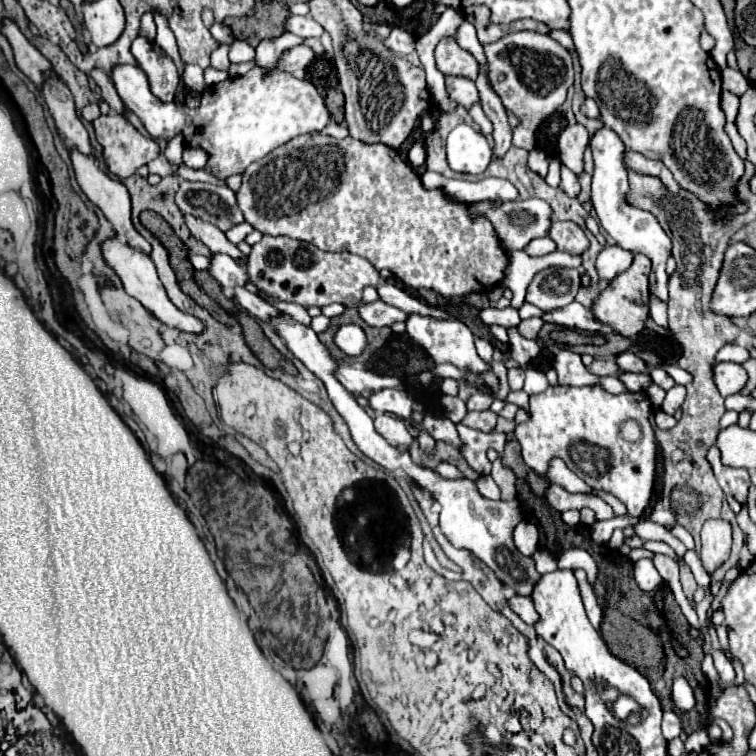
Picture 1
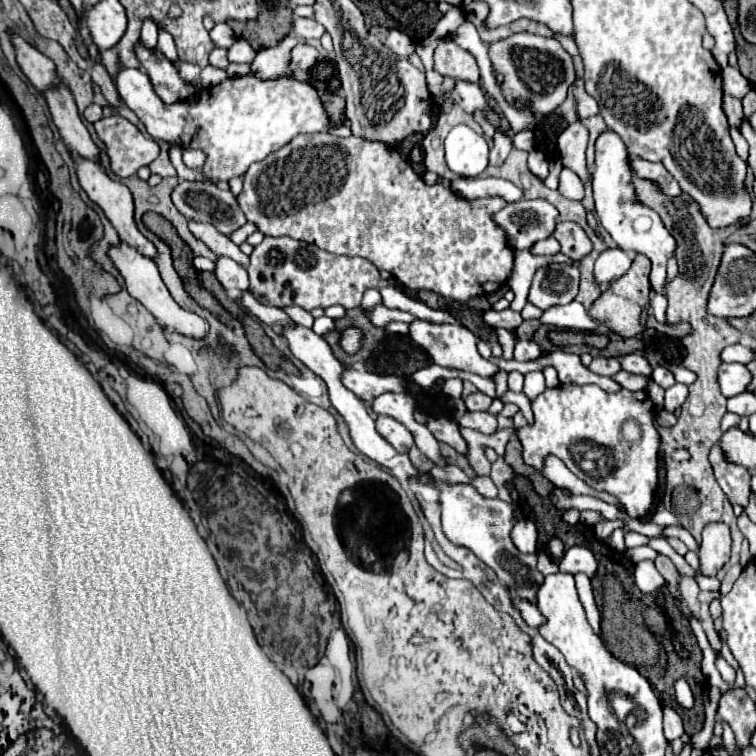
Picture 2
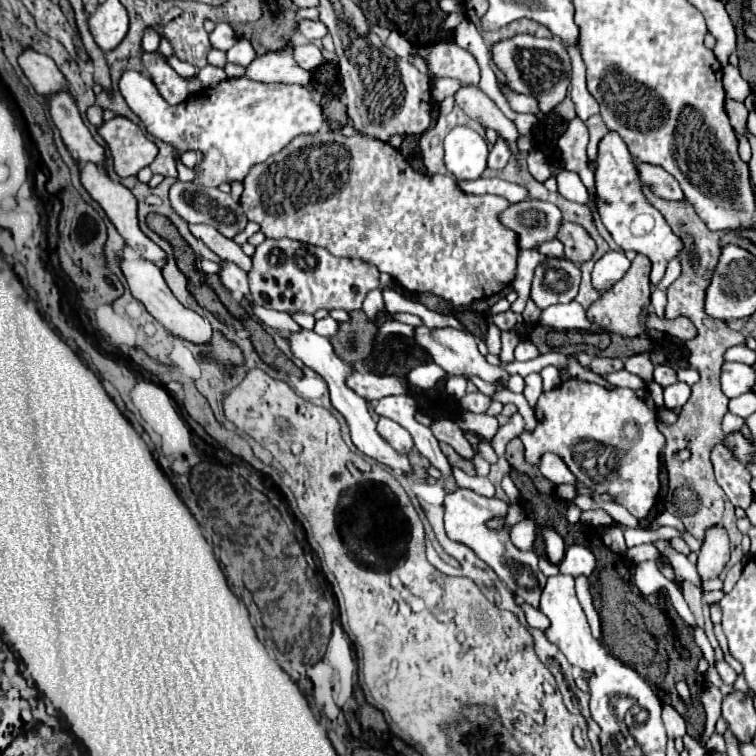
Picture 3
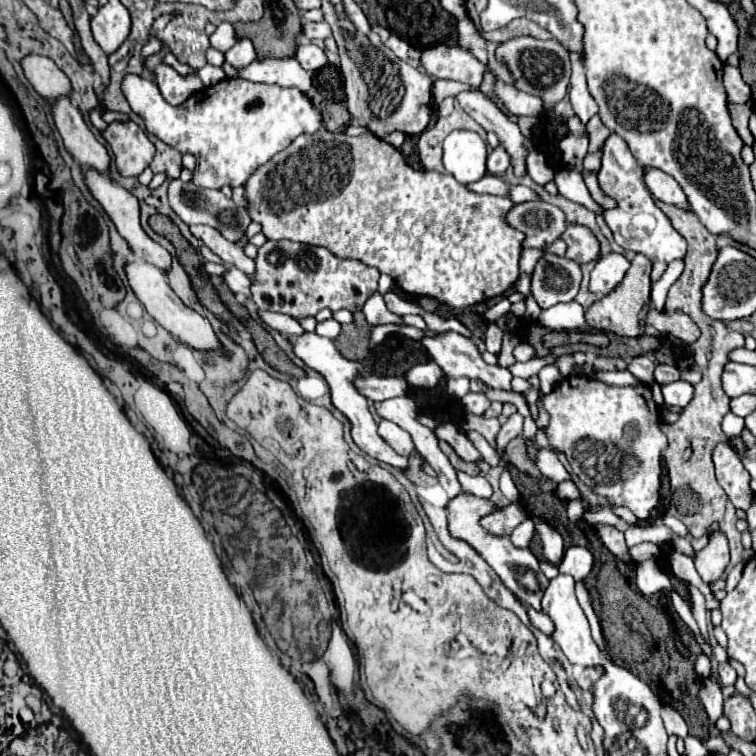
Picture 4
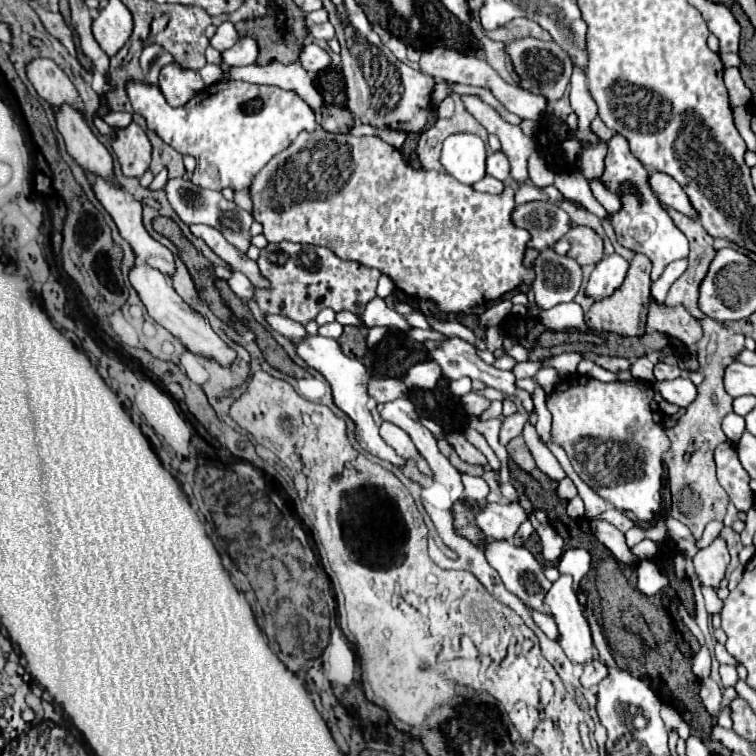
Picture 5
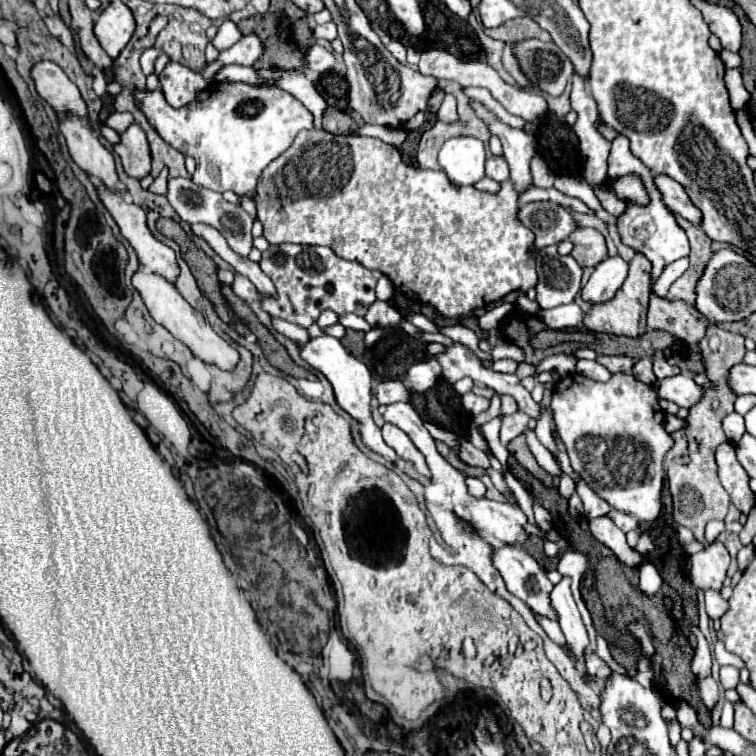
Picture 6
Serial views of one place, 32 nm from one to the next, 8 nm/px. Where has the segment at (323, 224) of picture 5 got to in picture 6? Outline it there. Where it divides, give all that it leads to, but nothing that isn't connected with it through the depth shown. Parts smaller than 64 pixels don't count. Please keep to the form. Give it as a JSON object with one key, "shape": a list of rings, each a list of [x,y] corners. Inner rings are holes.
{"shape":[[[312,128],[312,130],[302,130],[294,144],[280,154],[276,160],[272,160],[264,172],[258,178],[256,184],[256,218],[262,222],[264,226],[264,238],[270,244],[282,244],[282,242],[294,242],[294,244],[312,244],[312,246],[328,246],[336,252],[336,256],[344,258],[344,260],[356,260],[362,266],[370,268],[370,270],[380,270],[382,274],[386,274],[392,282],[395,289],[404,292],[408,298],[420,300],[420,302],[428,302],[432,304],[440,314],[448,316],[448,318],[460,318],[466,316],[470,310],[474,308],[482,308],[490,302],[498,302],[500,298],[504,298],[508,292],[514,290],[530,290],[532,286],[536,286],[536,270],[534,270],[534,256],[530,258],[530,250],[536,254],[536,248],[532,248],[532,230],[524,228],[520,224],[520,220],[516,220],[516,212],[518,212],[518,202],[516,202],[518,192],[514,190],[512,182],[506,180],[502,182],[502,188],[498,194],[488,194],[488,192],[480,192],[474,186],[452,186],[448,176],[442,170],[422,170],[422,168],[412,168],[408,164],[402,162],[400,152],[378,140],[378,138],[366,138],[366,136],[354,136],[354,134],[346,134],[346,136],[334,136],[322,128]]]}

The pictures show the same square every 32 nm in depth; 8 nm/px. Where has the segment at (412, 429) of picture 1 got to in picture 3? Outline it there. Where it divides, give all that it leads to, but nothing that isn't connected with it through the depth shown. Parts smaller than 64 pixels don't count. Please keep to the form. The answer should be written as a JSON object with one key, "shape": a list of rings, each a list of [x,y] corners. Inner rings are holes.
{"shape":[[[440,418],[440,420],[434,420],[430,424],[430,430],[440,442],[450,444],[462,458],[466,458],[466,460],[472,458],[472,448],[470,448],[468,440],[464,438],[464,434],[456,422],[452,422],[448,418]]]}

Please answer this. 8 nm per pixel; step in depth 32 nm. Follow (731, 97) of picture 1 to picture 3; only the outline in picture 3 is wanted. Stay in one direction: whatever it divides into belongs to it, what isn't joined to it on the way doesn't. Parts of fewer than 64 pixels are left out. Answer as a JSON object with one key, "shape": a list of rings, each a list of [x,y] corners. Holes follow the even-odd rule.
{"shape":[[[726,98],[726,114],[728,114],[728,118],[730,118],[730,124],[732,124],[732,128],[738,132],[738,134],[742,134],[744,136],[744,126],[746,126],[746,120],[748,120],[748,110],[744,108],[744,104],[742,102],[736,102],[736,100],[732,100],[732,98]]]}

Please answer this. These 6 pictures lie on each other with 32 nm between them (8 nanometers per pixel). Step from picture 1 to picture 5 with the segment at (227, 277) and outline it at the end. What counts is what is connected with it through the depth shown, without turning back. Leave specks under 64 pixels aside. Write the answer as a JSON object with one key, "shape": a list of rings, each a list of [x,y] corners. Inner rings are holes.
{"shape":[[[232,270],[230,278],[228,278],[228,286],[232,288],[232,292],[238,296],[238,298],[244,298],[244,300],[250,300],[252,298],[252,282],[238,270]]]}

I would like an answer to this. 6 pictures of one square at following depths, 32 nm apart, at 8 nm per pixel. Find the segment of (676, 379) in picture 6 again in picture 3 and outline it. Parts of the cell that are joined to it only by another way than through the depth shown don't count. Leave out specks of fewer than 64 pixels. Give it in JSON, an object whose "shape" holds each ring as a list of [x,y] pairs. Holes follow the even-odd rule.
{"shape":[[[676,382],[668,388],[664,388],[664,406],[668,410],[676,410],[686,404],[688,396],[690,396],[690,386],[684,382]]]}

